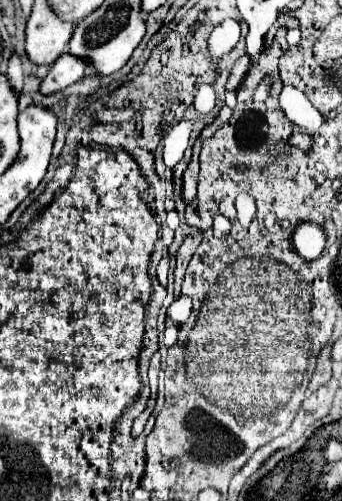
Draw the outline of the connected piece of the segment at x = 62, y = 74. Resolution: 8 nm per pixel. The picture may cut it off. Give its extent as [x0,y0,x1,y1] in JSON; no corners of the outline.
[40,53,88,95]

